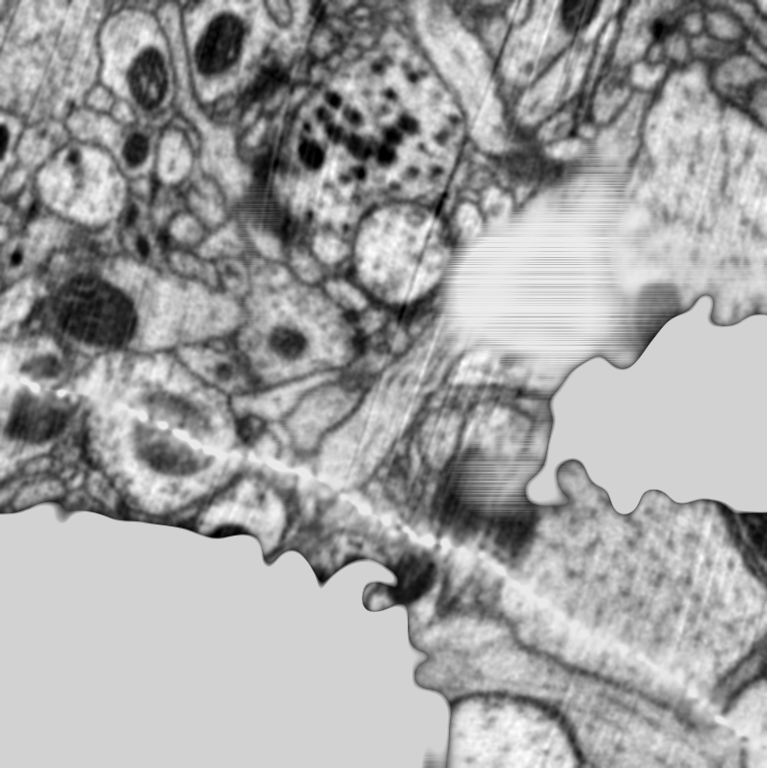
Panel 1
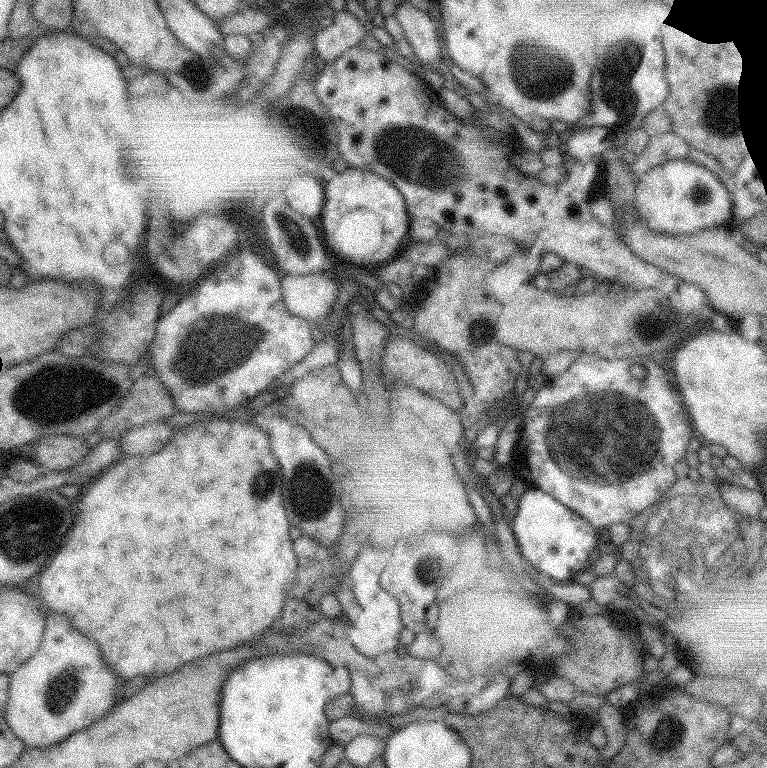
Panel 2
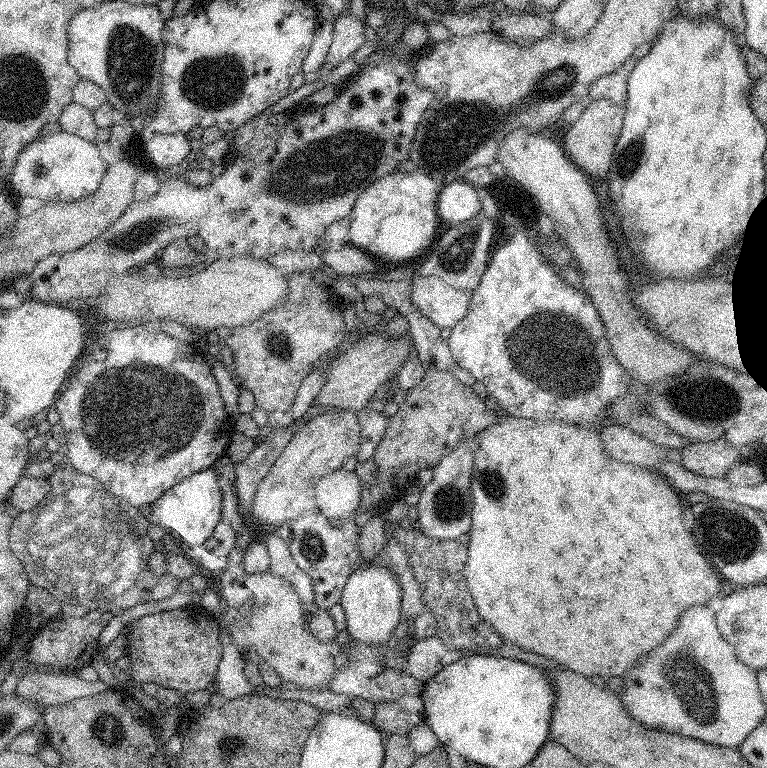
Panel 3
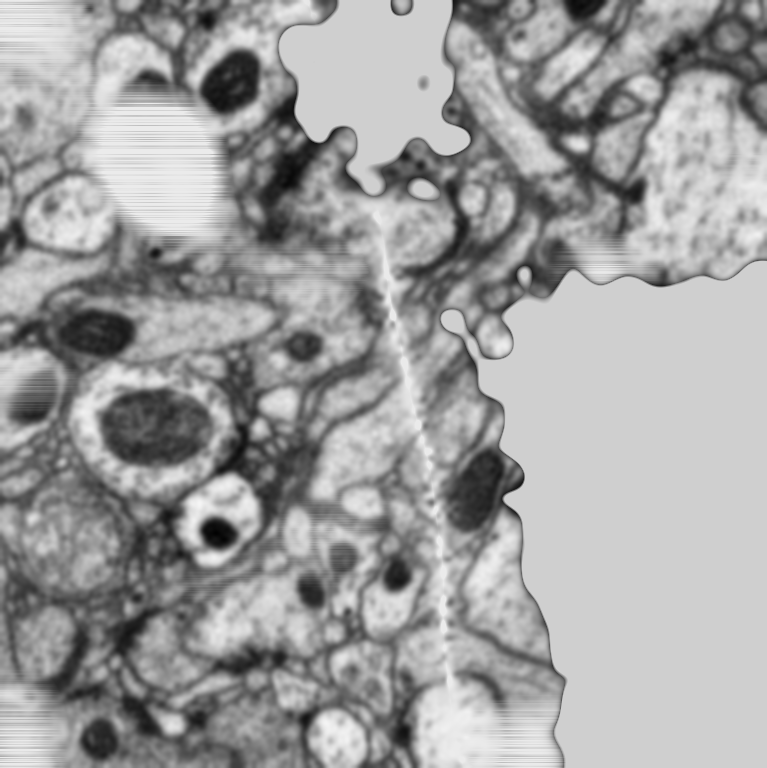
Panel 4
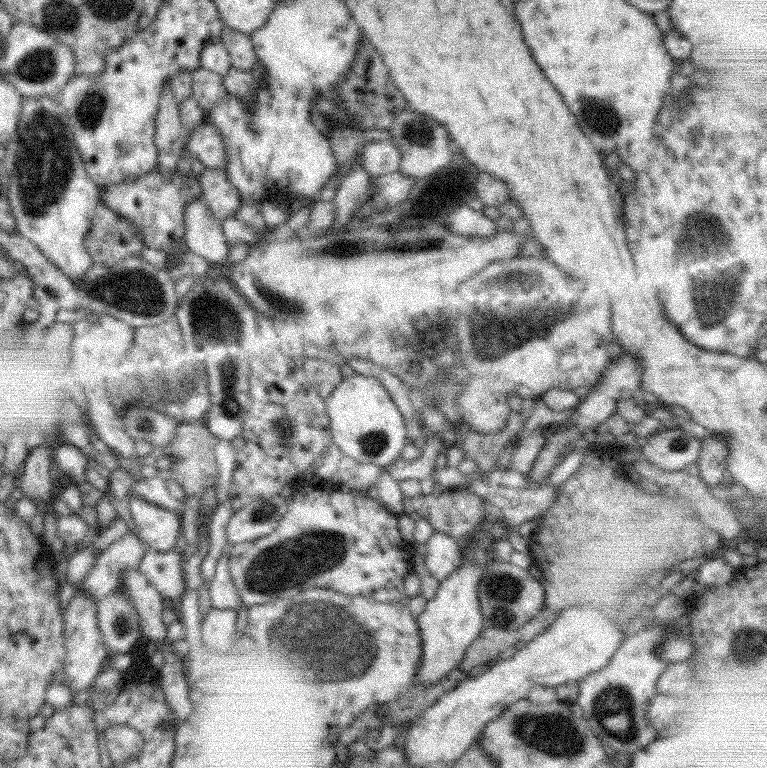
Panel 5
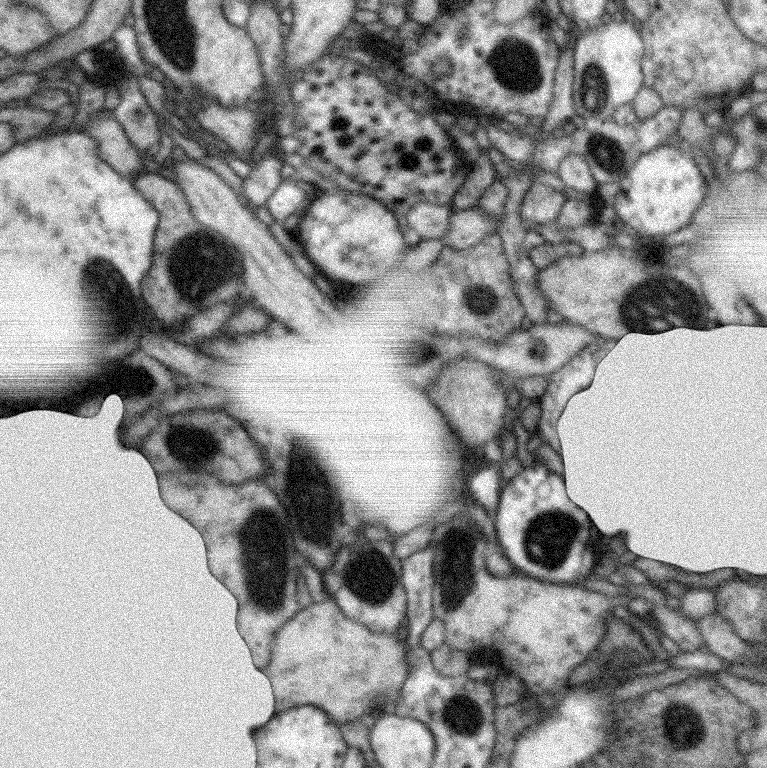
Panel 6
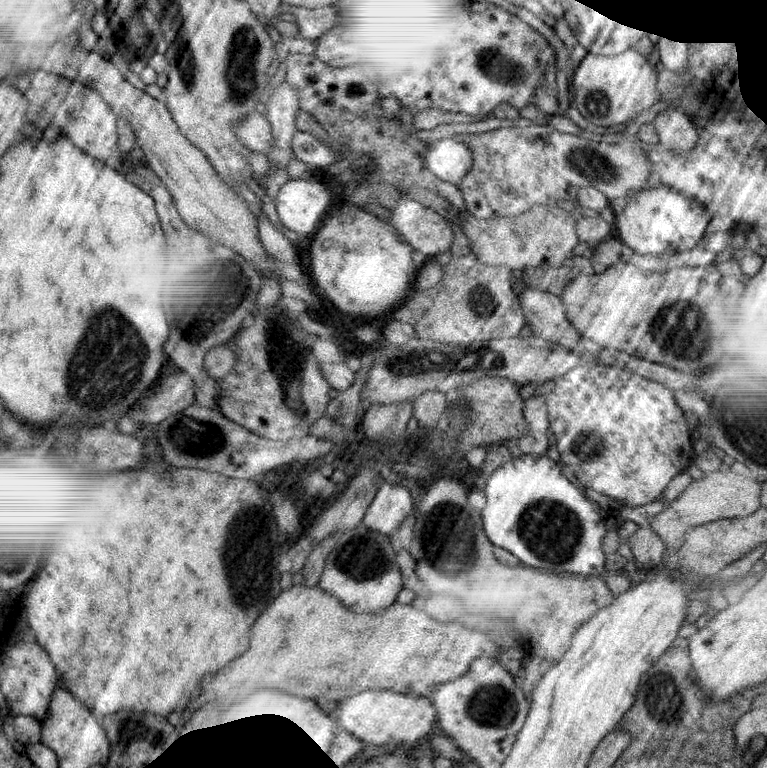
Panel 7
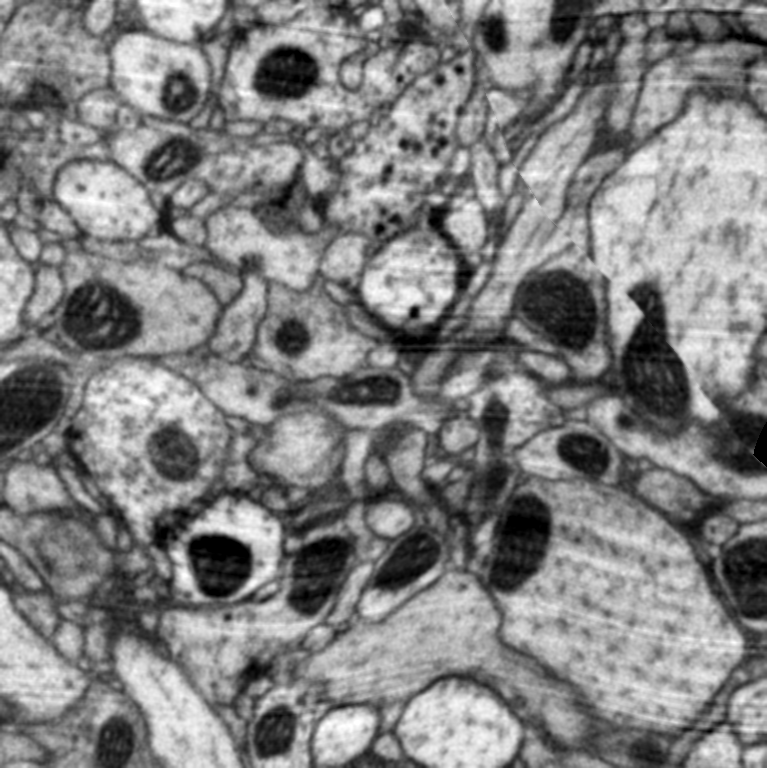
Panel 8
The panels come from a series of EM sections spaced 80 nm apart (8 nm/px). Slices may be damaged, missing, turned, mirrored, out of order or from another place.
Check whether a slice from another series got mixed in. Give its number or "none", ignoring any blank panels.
5

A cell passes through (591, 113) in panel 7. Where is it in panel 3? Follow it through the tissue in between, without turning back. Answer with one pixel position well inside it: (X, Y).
(120, 46)

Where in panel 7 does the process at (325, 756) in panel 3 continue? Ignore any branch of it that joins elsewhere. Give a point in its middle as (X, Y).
(379, 717)

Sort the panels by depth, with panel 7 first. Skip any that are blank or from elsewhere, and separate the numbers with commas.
7, 8, 6, 1, 4, 2, 3

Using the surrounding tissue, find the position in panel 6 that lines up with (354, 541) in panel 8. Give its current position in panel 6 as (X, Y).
(430, 531)

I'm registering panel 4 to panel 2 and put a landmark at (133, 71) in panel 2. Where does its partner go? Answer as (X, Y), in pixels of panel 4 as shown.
(642, 88)

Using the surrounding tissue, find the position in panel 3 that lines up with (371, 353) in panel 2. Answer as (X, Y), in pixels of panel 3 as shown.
(388, 358)

